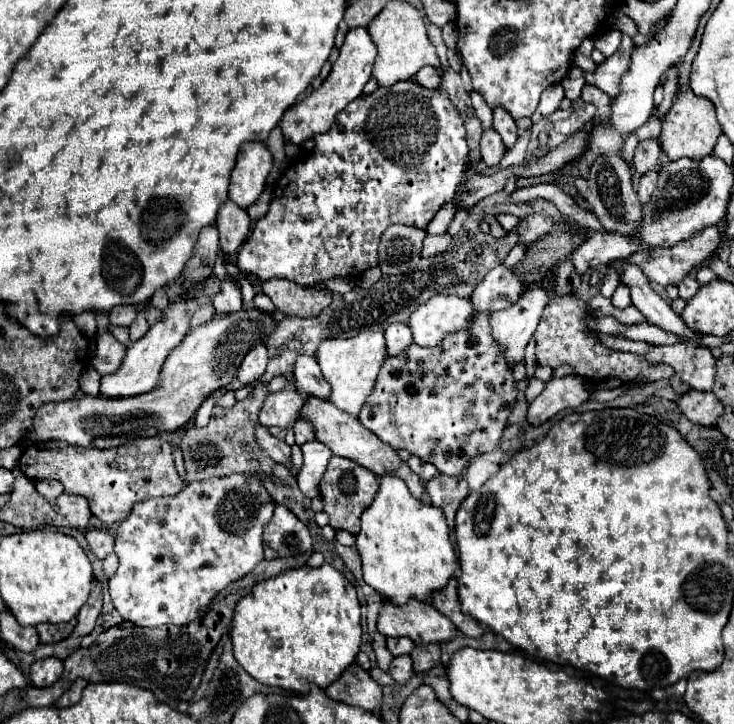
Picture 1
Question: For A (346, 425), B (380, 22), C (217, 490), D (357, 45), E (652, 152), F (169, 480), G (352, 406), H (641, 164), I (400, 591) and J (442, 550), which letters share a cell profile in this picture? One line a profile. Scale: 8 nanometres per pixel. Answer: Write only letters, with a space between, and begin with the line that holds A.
A
B
C
D
E H
F
G
I J

